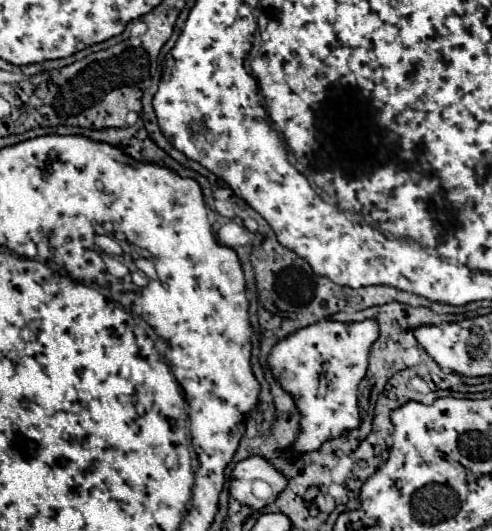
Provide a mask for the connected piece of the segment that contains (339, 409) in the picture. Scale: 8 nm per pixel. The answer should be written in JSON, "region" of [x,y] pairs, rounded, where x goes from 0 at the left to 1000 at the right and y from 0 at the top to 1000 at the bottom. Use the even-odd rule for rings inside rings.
{"region":[[[762,601],[726,608],[648,605],[632,616],[616,616],[600,631],[567,642],[551,669],[547,687],[567,706],[567,721],[600,751],[616,797],[600,842],[608,849],[640,849],[648,834],[693,819],[701,808],[730,804],[726,729],[746,699],[746,669],[758,642],[770,635],[770,612]],[[661,714],[661,733],[657,733]]]}

